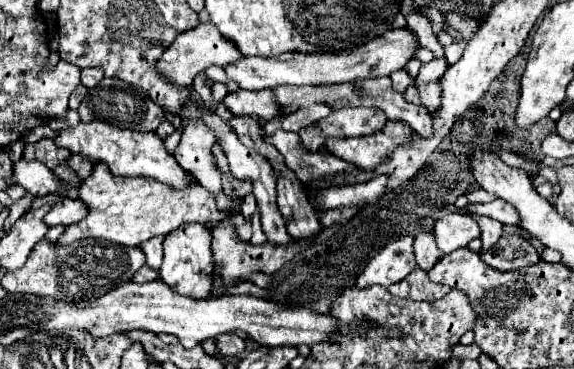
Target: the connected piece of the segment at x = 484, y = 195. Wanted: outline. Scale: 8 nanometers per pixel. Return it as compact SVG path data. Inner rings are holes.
M479 188L472 191L467 191L465 196L468 199L468 203L488 203L496 198L495 195L486 192L485 190Z

